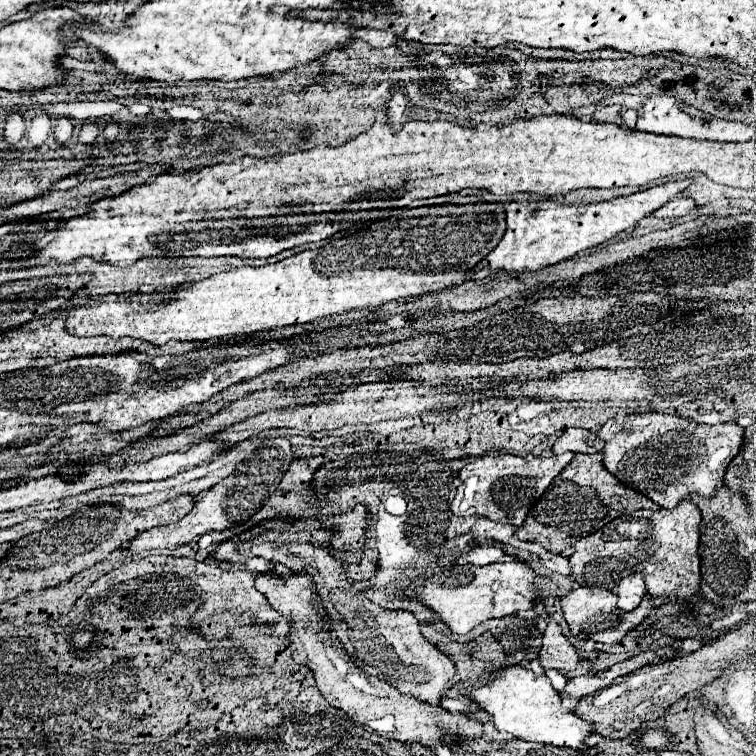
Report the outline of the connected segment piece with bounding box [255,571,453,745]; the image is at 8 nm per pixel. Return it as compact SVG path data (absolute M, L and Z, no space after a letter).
M275 571L259 573L255 579L255 589L261 591L273 609L281 615L293 617L291 627L291 649L295 653L297 663L309 667L315 675L317 687L323 697L333 707L343 710L354 723L373 729L378 735L387 739L397 739L403 743L421 743L421 745L435 745L441 741L441 733L453 733L453 713L445 711L443 707L431 707L415 697L399 693L387 681L375 679L363 673L349 657L345 657L343 645L329 635L323 623L317 623L319 607L315 607L315 583L305 571L289 571L289 575L277 575Z

